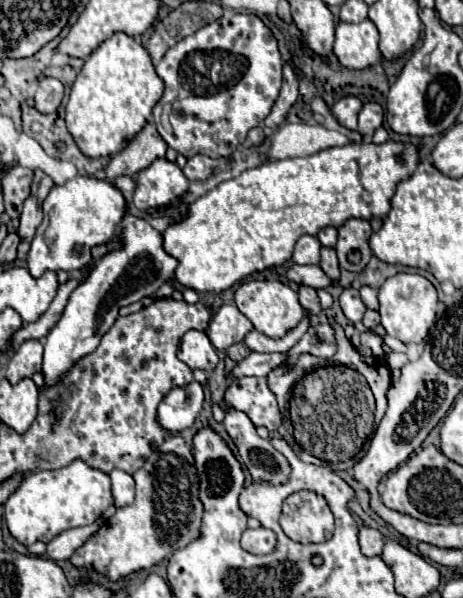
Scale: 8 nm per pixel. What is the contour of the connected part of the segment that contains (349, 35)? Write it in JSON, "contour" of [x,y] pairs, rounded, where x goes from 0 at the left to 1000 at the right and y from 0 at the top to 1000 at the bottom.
{"contour":[[[799,33],[778,40],[734,37],[726,43],[726,70],[721,90],[743,114],[786,117],[821,104],[816,84],[816,50]]]}

